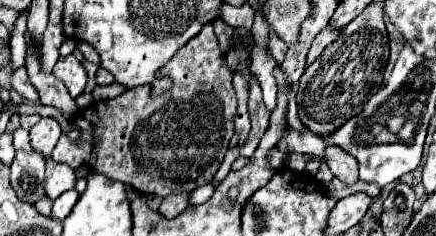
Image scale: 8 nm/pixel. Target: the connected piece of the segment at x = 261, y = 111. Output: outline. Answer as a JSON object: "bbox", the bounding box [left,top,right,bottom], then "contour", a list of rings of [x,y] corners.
{"bbox":[242,75,270,157],"contour":[[[252,75],[250,77],[250,99],[248,99],[248,111],[250,111],[250,121],[252,121],[252,129],[248,133],[248,139],[242,147],[244,157],[252,157],[252,153],[256,151],[256,145],[260,143],[260,137],[266,133],[268,129],[268,121],[270,121],[270,111],[262,101],[262,89],[258,79]]]}

